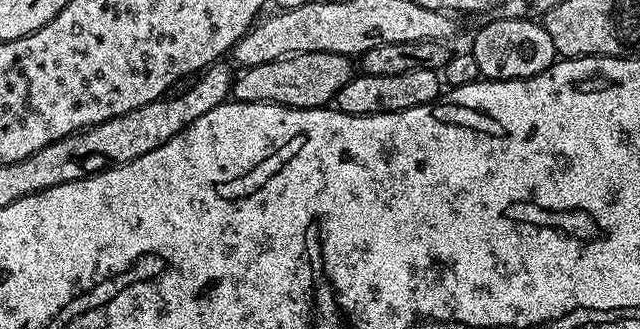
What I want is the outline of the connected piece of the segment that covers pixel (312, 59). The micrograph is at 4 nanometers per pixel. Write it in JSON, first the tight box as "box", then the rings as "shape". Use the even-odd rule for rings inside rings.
{"box":[232,53,355,109],"shape":[[[292,53],[256,67],[243,68],[235,76],[232,97],[244,103],[320,109],[329,106],[340,87],[344,87],[344,83],[348,83],[355,75],[355,62],[339,53]]]}

